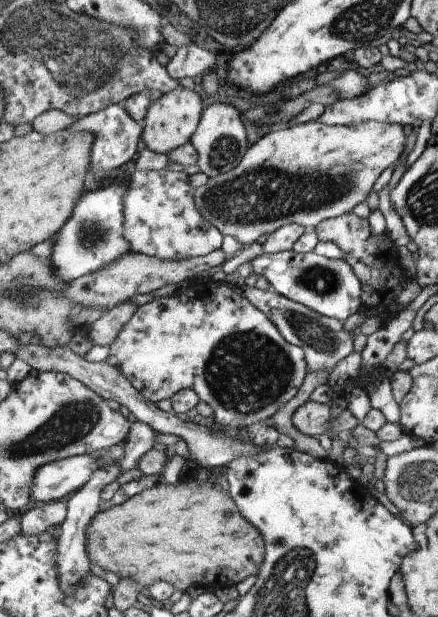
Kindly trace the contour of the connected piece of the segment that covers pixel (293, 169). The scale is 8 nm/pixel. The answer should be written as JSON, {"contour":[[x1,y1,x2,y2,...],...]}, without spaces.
{"contour":[[311,121,276,127,246,152,237,168,211,178,205,186,198,188,197,204,205,218,225,236,232,235,245,245,252,245,265,234,272,235,291,223,315,230,325,219,351,213,356,204,365,201,381,172,398,162,403,150,403,127,395,123,365,121,352,127]]}

